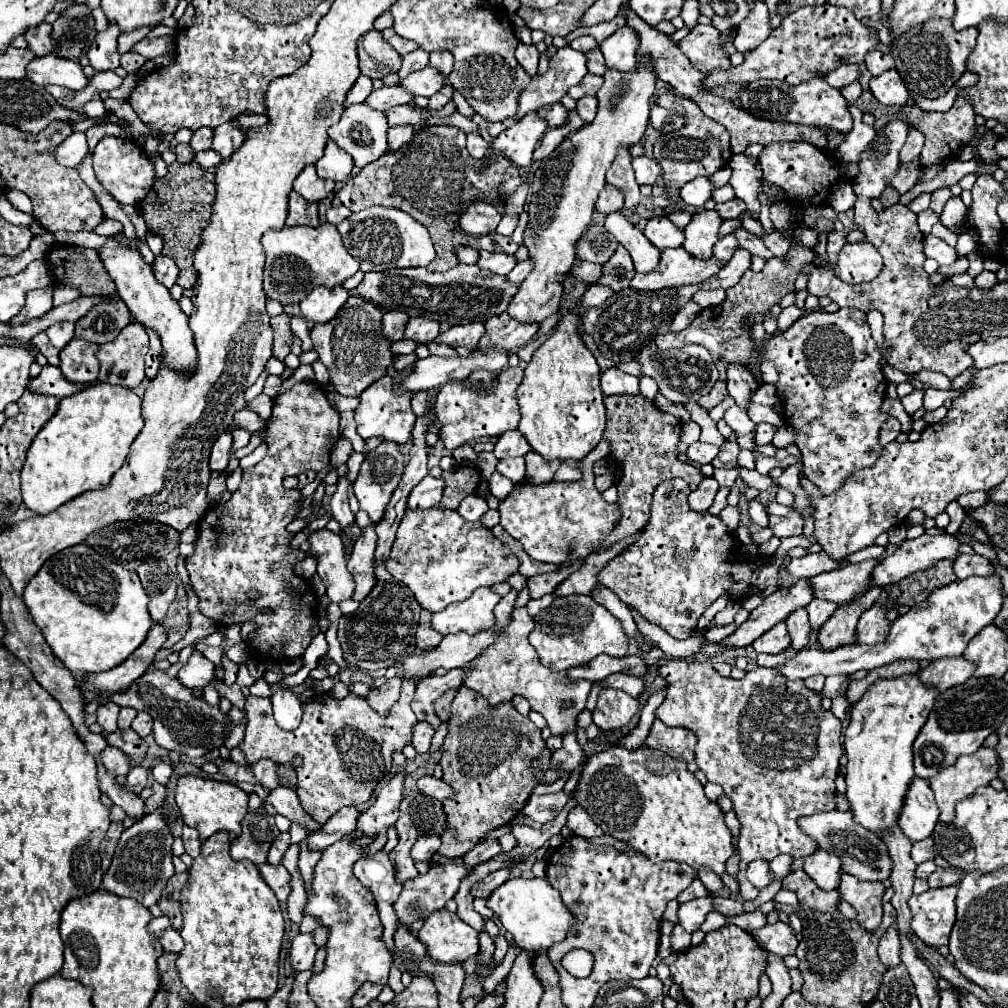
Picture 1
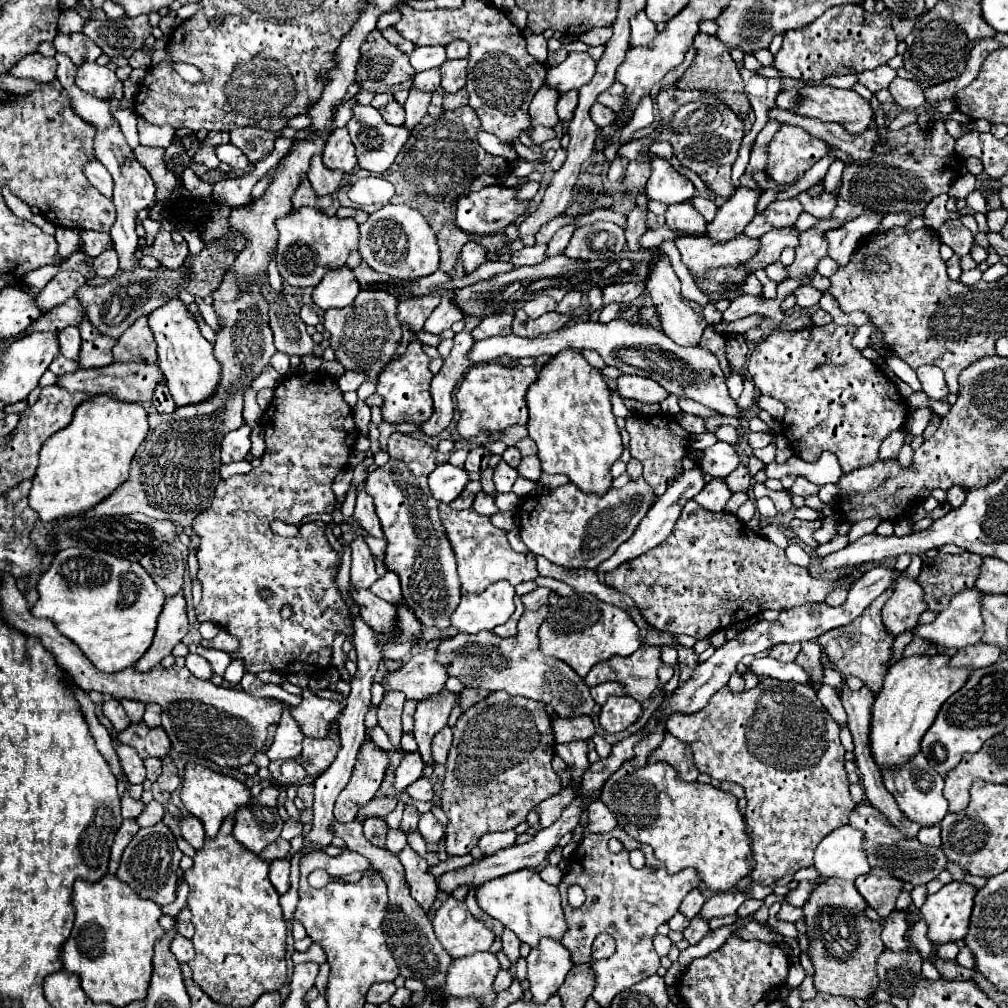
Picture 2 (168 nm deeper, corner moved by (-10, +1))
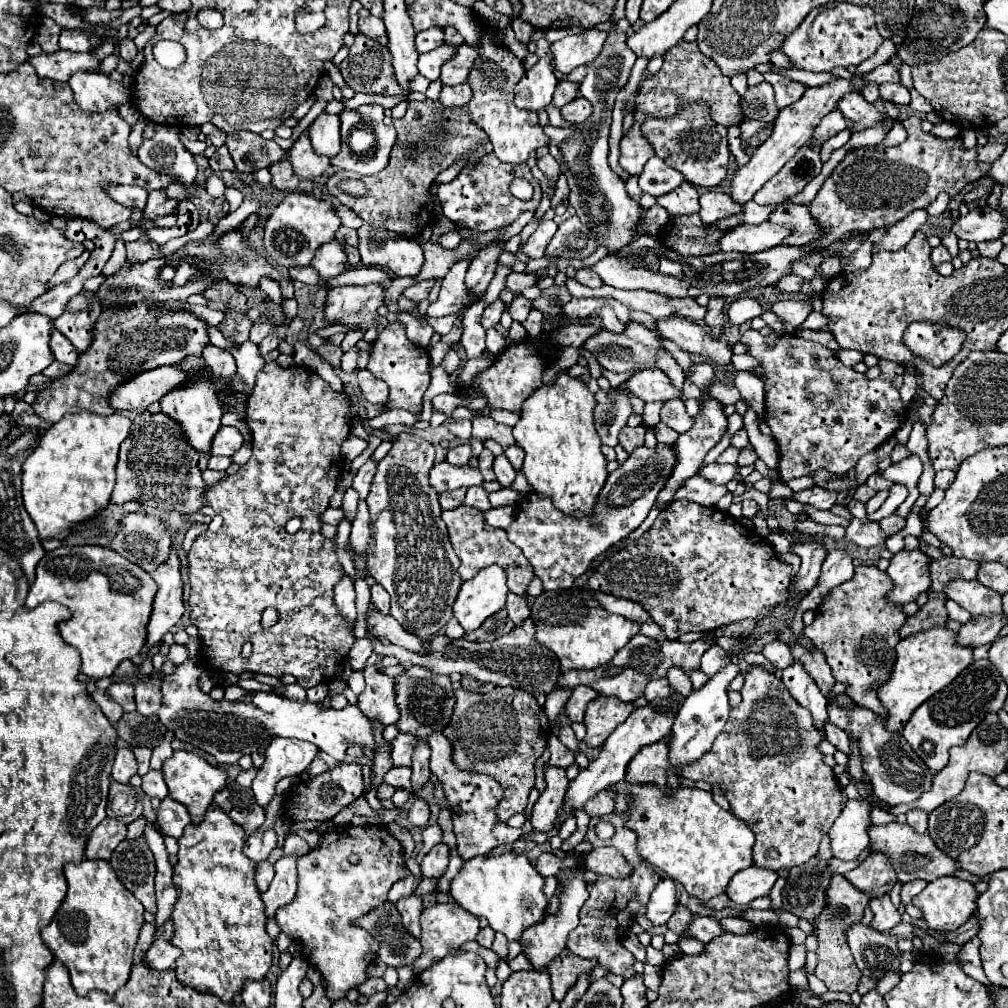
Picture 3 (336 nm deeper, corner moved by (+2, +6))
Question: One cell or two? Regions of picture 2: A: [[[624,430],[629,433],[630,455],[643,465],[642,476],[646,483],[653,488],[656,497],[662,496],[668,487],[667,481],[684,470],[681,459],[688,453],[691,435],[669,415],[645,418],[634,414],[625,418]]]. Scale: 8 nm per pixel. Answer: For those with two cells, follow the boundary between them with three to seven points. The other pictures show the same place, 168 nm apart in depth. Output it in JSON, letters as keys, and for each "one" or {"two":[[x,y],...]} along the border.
{"A":"one"}

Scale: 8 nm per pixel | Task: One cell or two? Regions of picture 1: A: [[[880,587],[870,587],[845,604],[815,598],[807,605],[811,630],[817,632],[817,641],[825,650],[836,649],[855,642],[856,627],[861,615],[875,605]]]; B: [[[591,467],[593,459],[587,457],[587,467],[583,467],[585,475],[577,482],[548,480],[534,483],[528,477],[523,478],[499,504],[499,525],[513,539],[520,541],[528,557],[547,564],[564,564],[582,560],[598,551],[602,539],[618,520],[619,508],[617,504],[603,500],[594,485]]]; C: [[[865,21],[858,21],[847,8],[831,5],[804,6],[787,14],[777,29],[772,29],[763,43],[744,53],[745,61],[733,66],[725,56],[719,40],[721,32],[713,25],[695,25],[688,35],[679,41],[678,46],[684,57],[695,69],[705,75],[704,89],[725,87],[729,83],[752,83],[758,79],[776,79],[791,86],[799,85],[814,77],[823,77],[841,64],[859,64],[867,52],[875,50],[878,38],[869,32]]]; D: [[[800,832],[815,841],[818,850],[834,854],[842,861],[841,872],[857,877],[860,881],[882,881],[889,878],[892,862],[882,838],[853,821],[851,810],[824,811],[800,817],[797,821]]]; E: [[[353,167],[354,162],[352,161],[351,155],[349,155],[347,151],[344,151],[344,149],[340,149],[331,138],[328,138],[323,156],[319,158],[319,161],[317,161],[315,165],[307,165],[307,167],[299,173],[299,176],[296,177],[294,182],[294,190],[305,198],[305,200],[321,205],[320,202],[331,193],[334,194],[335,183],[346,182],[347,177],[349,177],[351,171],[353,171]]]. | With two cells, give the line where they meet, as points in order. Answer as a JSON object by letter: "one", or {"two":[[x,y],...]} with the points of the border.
{"A":{"two":[[838,604],[818,629],[818,632]]},"B":"one","C":{"two":[[732,67],[714,69],[705,75]]},"D":"one","E":{"two":[[315,165],[315,171],[318,176],[335,182]]}}

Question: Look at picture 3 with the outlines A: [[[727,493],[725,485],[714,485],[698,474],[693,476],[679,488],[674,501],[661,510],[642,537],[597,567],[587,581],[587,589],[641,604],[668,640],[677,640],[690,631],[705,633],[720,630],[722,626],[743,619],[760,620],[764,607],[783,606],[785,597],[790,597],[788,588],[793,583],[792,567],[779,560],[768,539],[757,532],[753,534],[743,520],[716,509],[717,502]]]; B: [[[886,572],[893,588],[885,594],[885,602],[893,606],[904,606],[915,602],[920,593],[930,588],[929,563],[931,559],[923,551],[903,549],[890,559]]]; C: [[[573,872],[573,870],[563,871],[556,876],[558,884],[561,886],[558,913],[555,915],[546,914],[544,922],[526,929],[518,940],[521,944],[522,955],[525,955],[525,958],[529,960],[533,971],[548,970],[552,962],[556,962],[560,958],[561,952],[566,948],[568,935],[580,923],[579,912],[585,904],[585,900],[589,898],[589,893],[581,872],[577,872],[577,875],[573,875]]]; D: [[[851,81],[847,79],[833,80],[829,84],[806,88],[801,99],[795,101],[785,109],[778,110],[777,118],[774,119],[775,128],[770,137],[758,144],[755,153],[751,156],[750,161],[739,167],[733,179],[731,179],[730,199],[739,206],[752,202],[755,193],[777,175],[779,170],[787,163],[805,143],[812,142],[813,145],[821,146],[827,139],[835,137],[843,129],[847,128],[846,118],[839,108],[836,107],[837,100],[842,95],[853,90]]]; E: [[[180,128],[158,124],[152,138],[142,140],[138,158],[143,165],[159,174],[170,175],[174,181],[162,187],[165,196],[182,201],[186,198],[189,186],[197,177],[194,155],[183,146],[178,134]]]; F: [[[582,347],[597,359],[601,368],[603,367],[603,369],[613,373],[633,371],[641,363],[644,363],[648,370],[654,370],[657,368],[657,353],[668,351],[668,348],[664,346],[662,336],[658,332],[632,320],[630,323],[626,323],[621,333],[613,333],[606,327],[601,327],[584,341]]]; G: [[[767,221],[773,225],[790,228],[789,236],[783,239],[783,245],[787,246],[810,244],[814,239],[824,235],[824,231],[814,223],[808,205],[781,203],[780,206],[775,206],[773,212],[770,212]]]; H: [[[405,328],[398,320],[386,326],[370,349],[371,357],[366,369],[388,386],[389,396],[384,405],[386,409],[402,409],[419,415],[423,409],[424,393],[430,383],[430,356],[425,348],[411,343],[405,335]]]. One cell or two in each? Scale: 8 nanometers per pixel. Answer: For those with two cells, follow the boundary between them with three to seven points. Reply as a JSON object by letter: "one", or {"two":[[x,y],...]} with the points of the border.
{"A":{"two":[[674,500],[684,498],[702,506],[715,507]]},"B":"one","C":"one","D":{"two":[[835,105],[814,128],[810,136],[811,140]]},"E":"one","F":"one","G":"one","H":"one"}

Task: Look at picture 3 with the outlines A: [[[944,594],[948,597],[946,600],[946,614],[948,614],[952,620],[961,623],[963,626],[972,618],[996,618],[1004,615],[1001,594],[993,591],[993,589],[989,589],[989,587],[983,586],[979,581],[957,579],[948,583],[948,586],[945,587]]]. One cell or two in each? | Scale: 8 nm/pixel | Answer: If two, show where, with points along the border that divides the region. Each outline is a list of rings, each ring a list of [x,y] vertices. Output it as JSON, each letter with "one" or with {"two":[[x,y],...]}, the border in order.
{"A":{"two":[[948,599],[950,598],[960,604],[972,617]]}}

